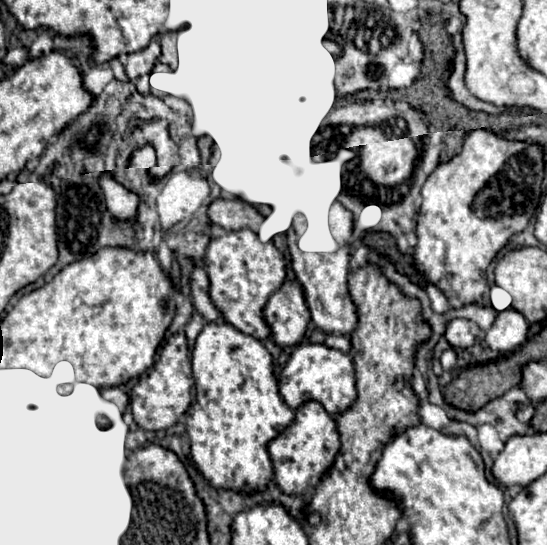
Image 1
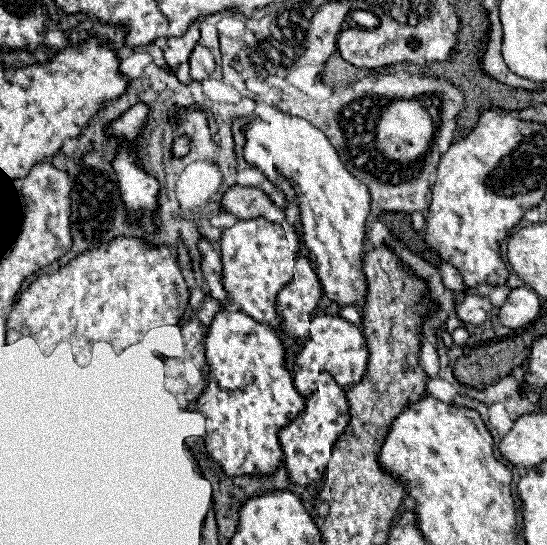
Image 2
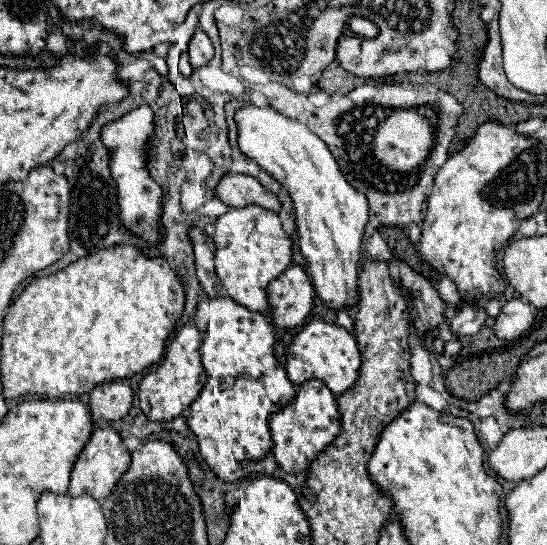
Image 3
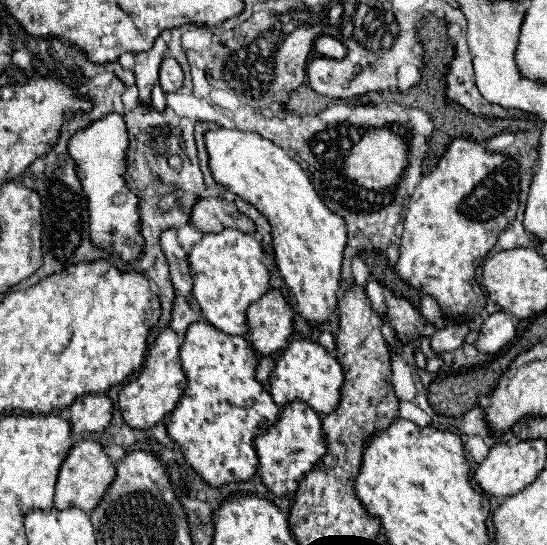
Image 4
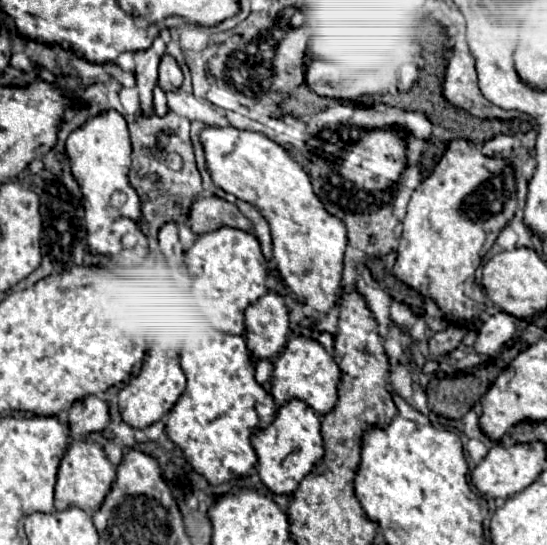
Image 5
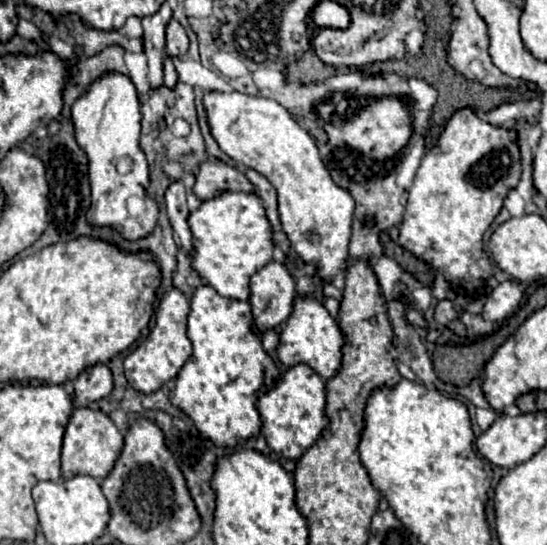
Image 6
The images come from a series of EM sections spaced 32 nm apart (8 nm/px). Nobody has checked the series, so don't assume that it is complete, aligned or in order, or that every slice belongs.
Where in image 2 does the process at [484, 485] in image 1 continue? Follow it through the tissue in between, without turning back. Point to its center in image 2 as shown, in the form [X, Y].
[445, 455]

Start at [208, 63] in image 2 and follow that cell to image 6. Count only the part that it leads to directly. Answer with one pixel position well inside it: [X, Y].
[178, 42]

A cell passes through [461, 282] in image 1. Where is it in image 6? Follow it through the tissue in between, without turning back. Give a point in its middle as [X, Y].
[461, 184]

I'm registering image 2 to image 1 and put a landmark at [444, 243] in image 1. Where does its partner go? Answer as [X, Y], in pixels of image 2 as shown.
[459, 219]

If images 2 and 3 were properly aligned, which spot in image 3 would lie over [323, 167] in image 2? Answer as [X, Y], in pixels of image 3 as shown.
[321, 174]

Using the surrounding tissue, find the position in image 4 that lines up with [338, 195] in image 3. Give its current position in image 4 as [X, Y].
[315, 216]

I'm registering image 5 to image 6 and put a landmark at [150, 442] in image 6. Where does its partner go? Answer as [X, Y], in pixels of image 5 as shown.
[143, 476]

